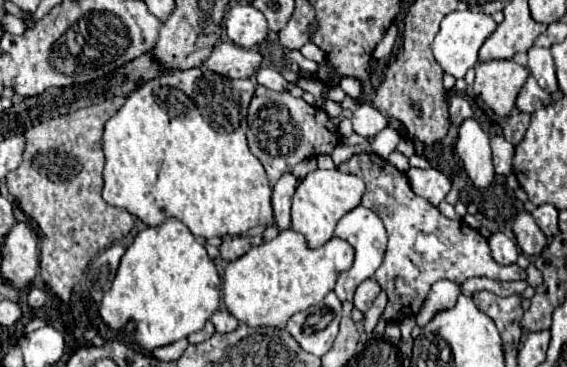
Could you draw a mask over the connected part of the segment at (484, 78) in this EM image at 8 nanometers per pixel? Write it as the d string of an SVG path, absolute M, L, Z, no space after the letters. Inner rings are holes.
M490 60L476 64L476 80L472 88L498 116L508 116L528 74L530 72L514 60Z

